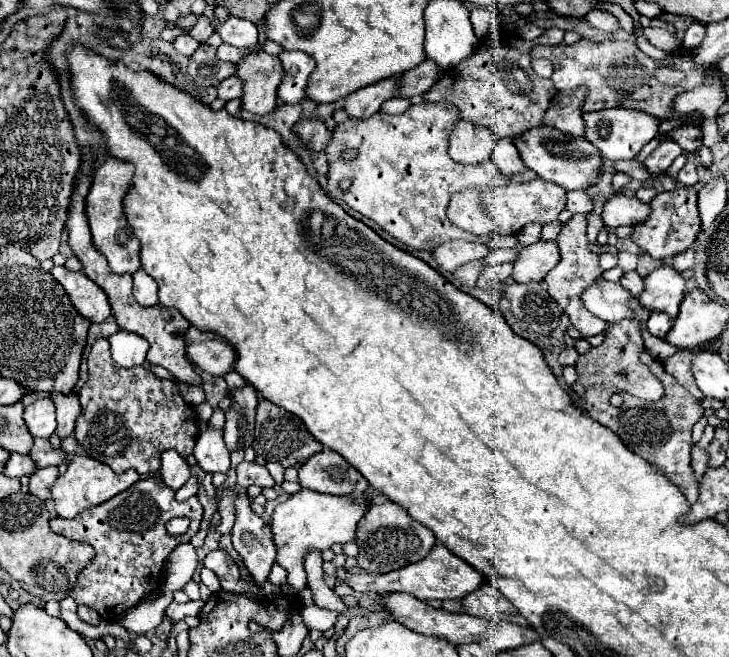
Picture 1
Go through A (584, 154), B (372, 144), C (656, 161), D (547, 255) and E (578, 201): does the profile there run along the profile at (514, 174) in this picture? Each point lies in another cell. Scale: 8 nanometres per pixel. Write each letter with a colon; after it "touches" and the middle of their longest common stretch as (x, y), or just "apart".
A: touches (522, 158)
B: touches (507, 178)
C: apart
D: apart
E: apart

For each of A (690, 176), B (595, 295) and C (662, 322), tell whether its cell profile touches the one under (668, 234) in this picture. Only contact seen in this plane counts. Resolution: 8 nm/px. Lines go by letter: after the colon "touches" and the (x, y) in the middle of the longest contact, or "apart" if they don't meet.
A: touches (689, 186)
B: apart
C: apart

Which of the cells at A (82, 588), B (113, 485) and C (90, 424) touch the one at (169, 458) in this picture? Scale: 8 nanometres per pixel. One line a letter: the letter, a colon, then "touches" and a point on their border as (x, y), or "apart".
A: touches (165, 484)
B: apart
C: touches (169, 449)

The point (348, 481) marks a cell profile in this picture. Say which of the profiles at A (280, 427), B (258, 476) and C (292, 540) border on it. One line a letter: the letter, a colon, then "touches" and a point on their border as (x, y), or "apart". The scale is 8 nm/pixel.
A: touches (312, 455)
B: apart
C: touches (331, 494)

